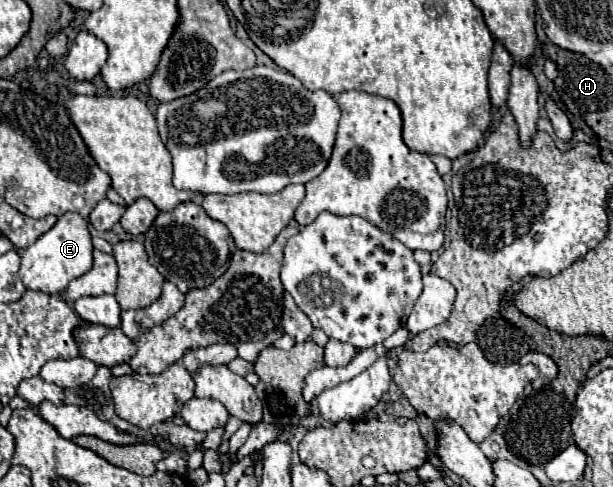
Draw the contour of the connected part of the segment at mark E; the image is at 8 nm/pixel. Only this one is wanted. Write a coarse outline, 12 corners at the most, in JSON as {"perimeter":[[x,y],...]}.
{"perimeter":[[66,212],[20,252],[28,290],[60,296],[92,268],[84,216]]}

